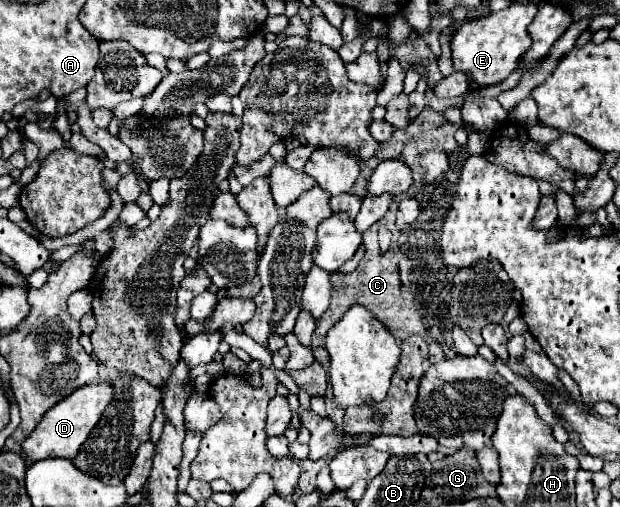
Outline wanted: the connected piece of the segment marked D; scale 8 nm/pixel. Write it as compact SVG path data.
M96 382L96 384L88 384L84 388L78 388L76 392L72 392L72 396L60 400L60 404L56 404L56 408L50 408L44 414L40 428L36 428L36 432L32 432L32 436L28 436L28 440L24 440L24 444L22 444L24 458L28 462L38 462L38 460L46 460L46 458L74 458L76 452L80 450L80 446L84 444L84 440L88 438L88 434L92 432L92 428L98 424L104 408L110 402L112 402L110 384Z

